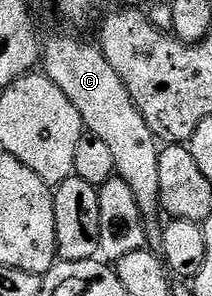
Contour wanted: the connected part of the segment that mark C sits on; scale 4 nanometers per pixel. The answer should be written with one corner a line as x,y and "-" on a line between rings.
50,35
47,39
45,36
40,47
41,70
56,84
60,93
64,93
64,97
76,105
83,128
89,134
100,137
100,141
112,149
117,178
128,181
132,193
136,193
140,213
147,221
154,221
160,215
160,140
154,136
152,129
148,129
120,73
108,65
101,46
91,43
85,43
74,35

